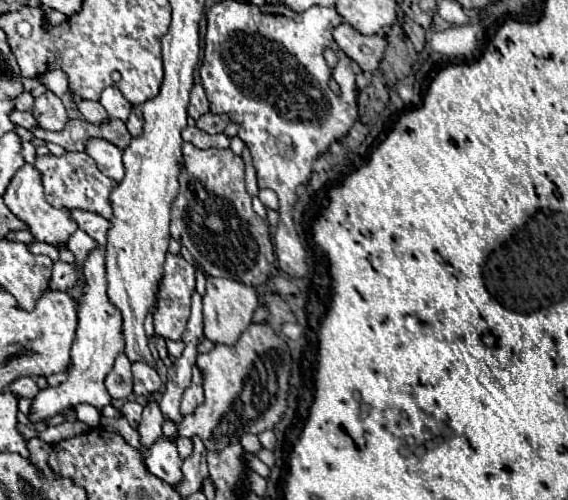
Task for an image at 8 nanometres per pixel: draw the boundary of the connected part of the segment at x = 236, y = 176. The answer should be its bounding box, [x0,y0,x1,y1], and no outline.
[171,143,275,287]

